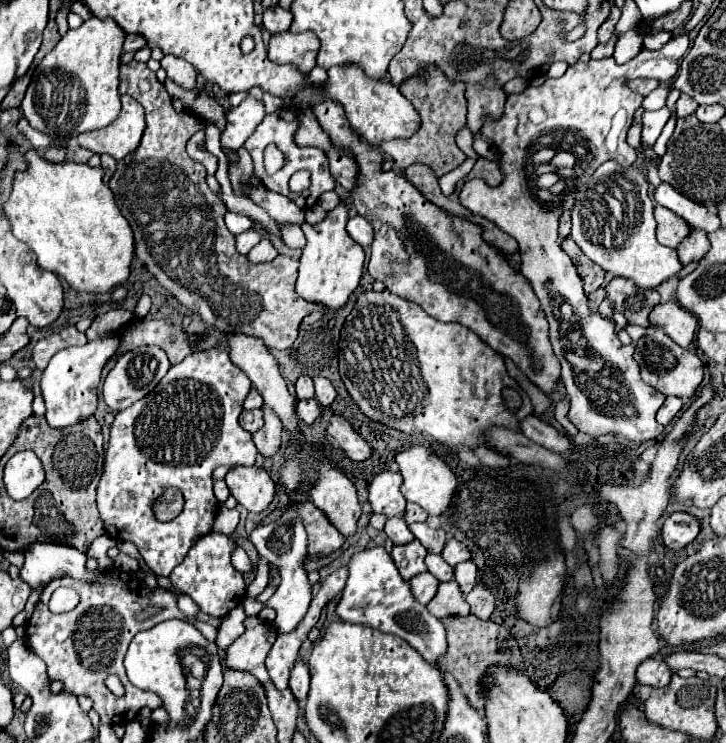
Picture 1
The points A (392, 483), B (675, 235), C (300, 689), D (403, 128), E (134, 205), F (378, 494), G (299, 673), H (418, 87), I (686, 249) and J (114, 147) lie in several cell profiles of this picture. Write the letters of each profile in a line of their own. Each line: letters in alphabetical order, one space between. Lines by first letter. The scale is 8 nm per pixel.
A F
B
C G
D
E
H
I
J

